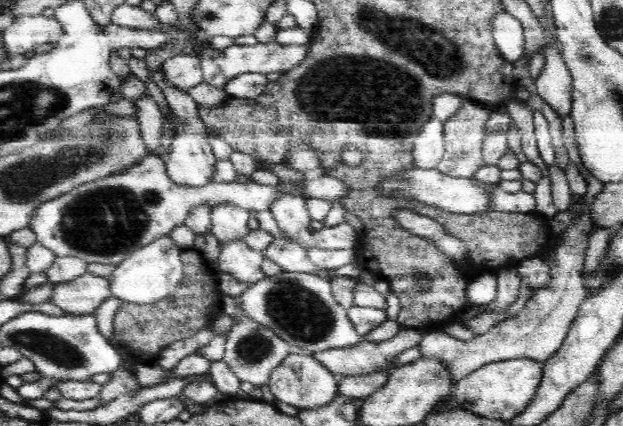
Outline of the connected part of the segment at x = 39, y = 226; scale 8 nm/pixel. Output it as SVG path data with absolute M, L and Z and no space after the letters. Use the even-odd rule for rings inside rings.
M151 153L133 165L127 174L86 182L55 200L41 204L29 224L36 242L49 247L56 257L74 256L88 263L116 266L157 237L169 235L177 225L184 224L188 212L197 205L207 205L210 209L219 203L231 203L254 216L259 211L270 210L271 203L281 193L335 203L351 190L328 174L305 180L303 184L279 182L277 185L261 185L252 180L249 183L211 181L201 187L181 186L169 178L164 162L163 158Z

